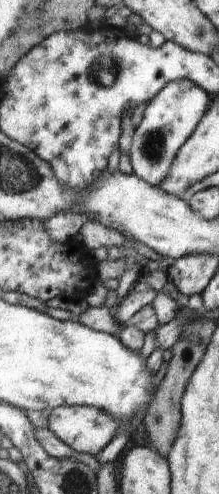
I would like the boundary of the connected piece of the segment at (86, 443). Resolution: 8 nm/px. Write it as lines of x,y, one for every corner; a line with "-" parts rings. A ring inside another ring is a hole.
61,405
52,410
48,428
75,452
95,456
115,438
121,423
103,409

